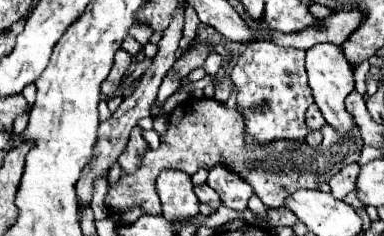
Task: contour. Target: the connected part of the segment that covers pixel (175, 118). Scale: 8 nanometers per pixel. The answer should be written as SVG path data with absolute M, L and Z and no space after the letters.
M189 98L179 104L169 114L169 130L161 134L159 150L147 150L139 170L135 174L121 174L117 186L109 188L105 204L111 210L127 210L129 206L143 206L147 214L161 214L161 202L157 196L155 180L161 170L175 168L195 174L199 168L213 168L223 162L247 182L251 182L255 194L269 206L279 208L287 194L293 194L301 188L317 188L321 182L327 182L343 166L359 160L363 150L361 128L353 126L351 132L337 132L333 126L323 126L323 144L309 148L301 140L291 142L271 142L271 146L243 144L245 126L243 116L237 108L225 108L213 98Z

